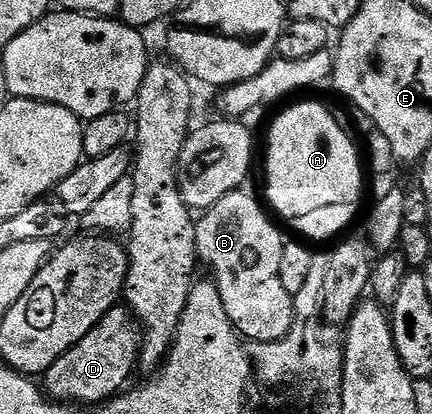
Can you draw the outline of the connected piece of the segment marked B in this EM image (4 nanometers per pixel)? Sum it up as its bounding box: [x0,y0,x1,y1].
[196,191,296,345]

